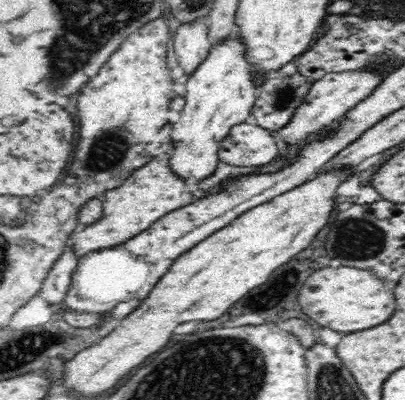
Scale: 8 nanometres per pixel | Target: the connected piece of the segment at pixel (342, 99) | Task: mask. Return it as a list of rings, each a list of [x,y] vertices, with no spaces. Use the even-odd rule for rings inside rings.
[[[350,70],[340,73],[328,73],[320,80],[310,85],[309,92],[306,94],[301,104],[296,106],[296,112],[292,114],[292,119],[288,125],[280,130],[272,131],[271,134],[285,142],[290,148],[301,146],[312,136],[316,136],[322,130],[329,128],[334,122],[338,122],[348,110],[352,110],[364,98],[376,90],[380,84],[380,73],[382,70]]]

